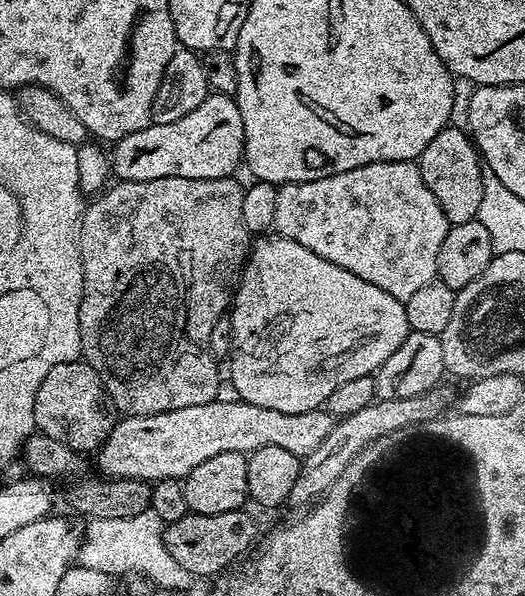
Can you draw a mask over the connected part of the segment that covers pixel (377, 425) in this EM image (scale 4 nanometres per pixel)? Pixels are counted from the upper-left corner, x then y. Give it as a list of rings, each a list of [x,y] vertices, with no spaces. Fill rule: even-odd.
[[[438,386],[423,396],[411,398],[389,398],[388,400],[375,399],[372,404],[365,406],[365,410],[357,410],[357,414],[349,414],[336,419],[329,438],[313,450],[313,454],[302,457],[299,466],[299,477],[289,494],[287,504],[290,507],[306,509],[330,492],[333,482],[341,478],[341,474],[357,458],[357,454],[364,452],[370,444],[377,442],[377,438],[385,438],[385,434],[393,434],[402,428],[424,424],[430,420],[440,419],[448,411],[447,403],[451,400],[451,392],[444,386]]]

